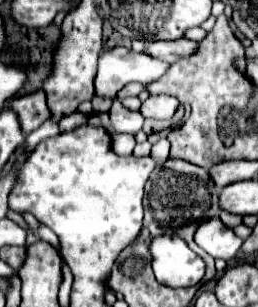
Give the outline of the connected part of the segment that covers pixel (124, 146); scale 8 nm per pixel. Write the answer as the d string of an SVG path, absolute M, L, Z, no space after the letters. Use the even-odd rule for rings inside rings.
M115 132L112 136L113 151L119 156L131 155L135 145L134 135Z

